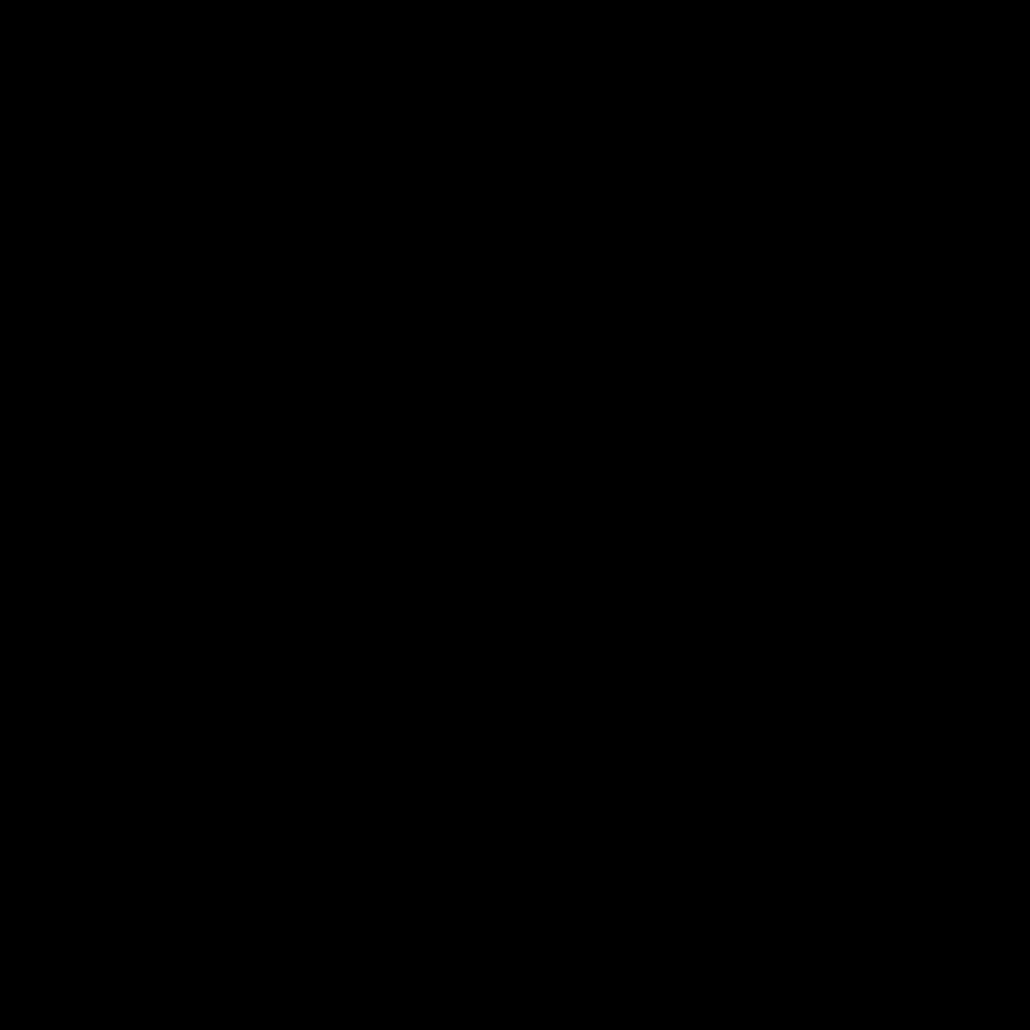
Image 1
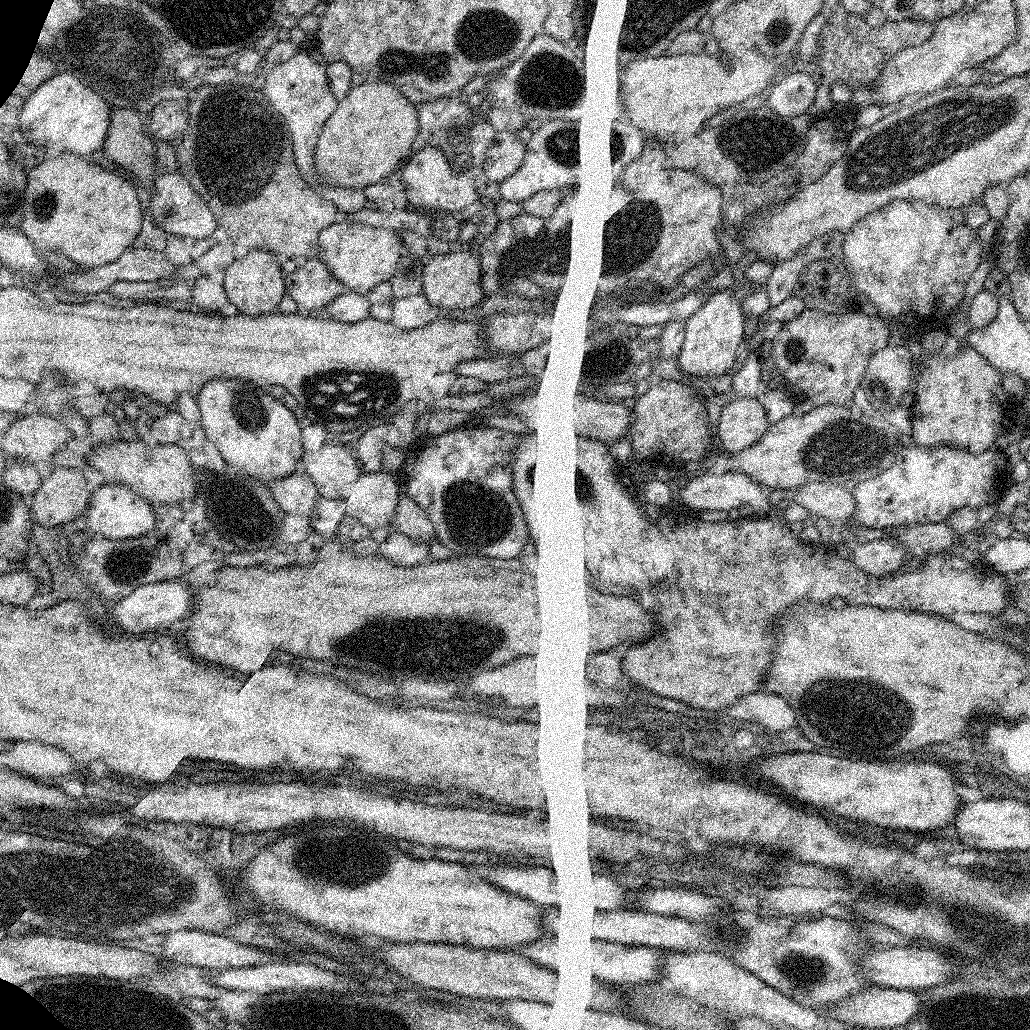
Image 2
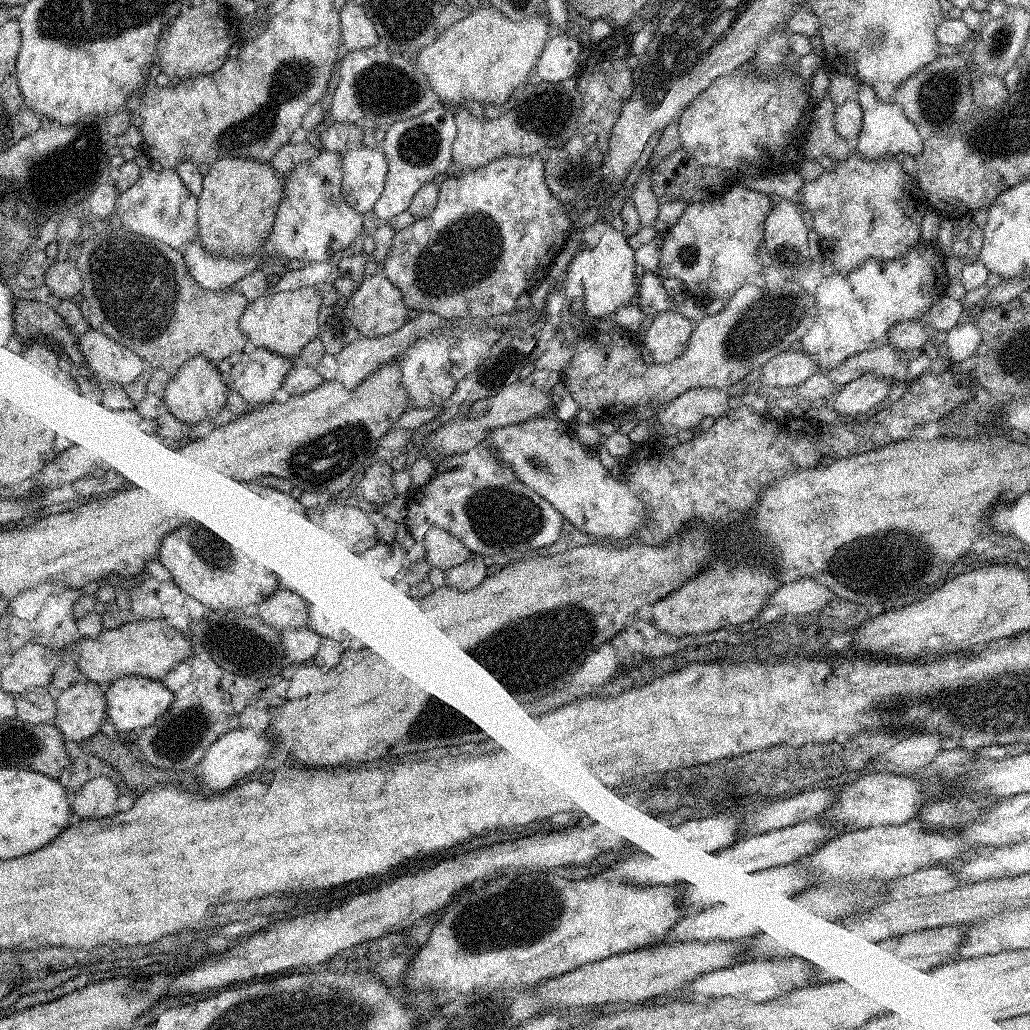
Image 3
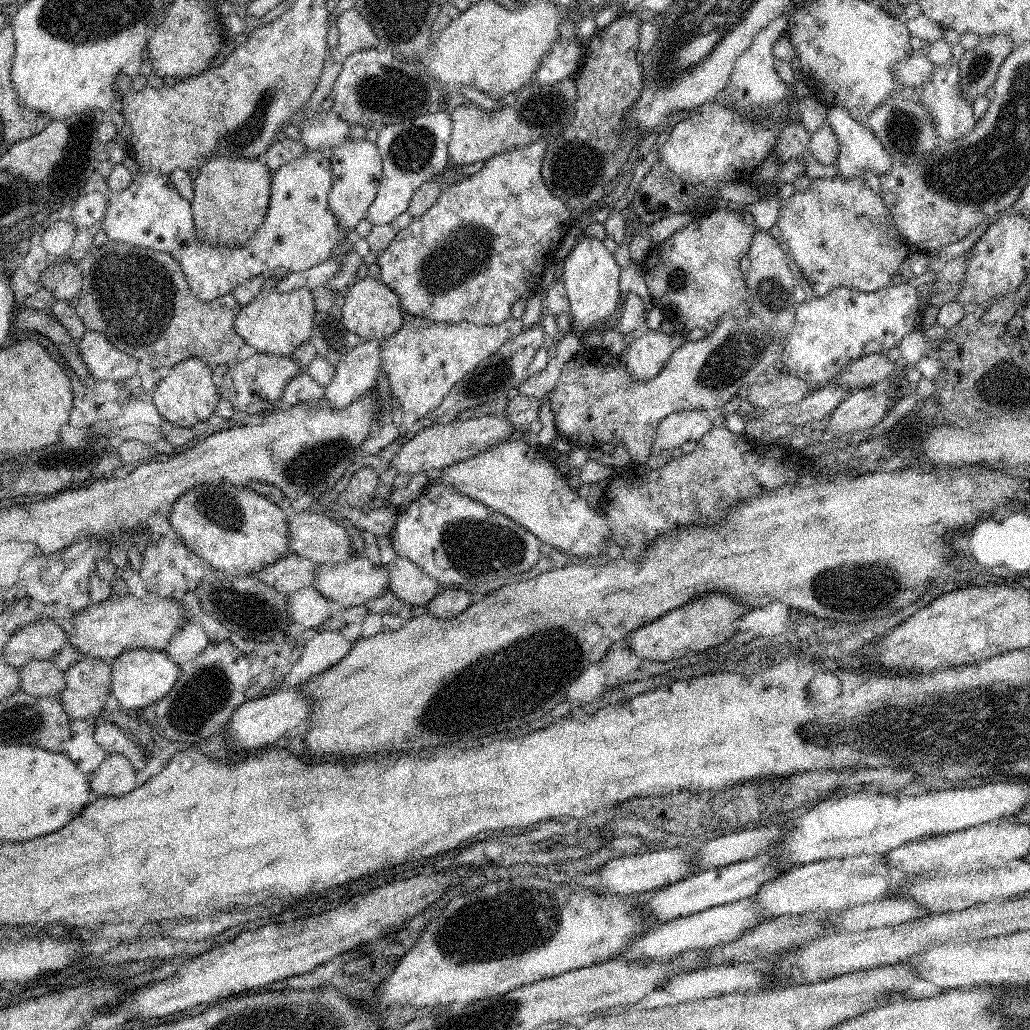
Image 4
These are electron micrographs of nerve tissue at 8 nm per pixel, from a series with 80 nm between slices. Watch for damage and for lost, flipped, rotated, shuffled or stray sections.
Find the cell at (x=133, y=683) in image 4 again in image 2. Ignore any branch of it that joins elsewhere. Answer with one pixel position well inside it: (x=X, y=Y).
(x=117, y=512)

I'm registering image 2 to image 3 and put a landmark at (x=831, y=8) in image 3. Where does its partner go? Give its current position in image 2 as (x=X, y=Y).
(x=1020, y=195)

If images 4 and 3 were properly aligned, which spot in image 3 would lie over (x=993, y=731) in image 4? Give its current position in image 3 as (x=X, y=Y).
(x=1006, y=709)

